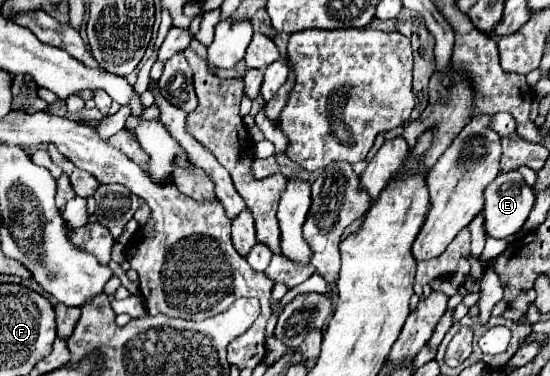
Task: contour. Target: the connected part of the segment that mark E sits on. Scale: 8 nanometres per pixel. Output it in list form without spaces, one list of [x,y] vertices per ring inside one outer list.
[[[520,172],[498,174],[484,190],[484,228],[488,238],[514,236],[534,204],[534,190],[526,186]]]

